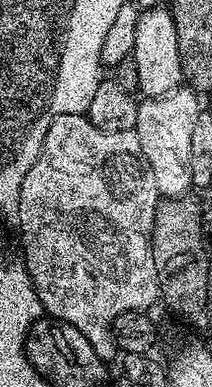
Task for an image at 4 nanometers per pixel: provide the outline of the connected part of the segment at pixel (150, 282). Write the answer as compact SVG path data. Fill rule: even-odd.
M63 113L62 116L52 118L51 126L43 139L39 158L31 165L29 172L26 172L26 177L22 180L22 186L19 188L19 200L16 203L16 209L18 209L18 228L24 250L22 262L27 268L31 282L34 284L35 294L49 317L60 319L63 322L70 323L72 327L78 328L86 337L86 340L91 342L91 347L94 348L98 358L106 364L112 363L111 361L116 356L118 358L120 354L114 332L116 318L124 311L149 311L150 307L156 302L159 303L161 297L158 272L156 272L152 252L154 216L161 196L154 172L151 171L149 161L142 153L142 144L139 143L136 132L130 130L106 133L98 130L87 115L78 113Z

